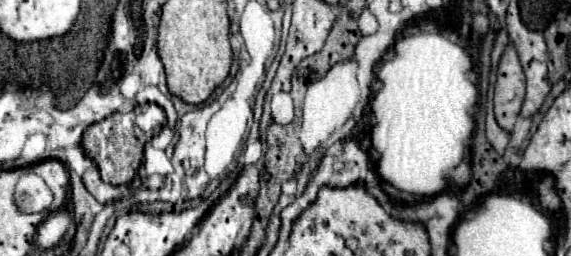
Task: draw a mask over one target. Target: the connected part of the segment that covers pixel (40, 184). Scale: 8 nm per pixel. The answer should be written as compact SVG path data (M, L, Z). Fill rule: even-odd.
M30 171L24 177L20 177L16 185L16 205L20 207L20 211L38 213L48 209L50 203L52 203L52 193L44 185L44 181L36 177L36 173Z

